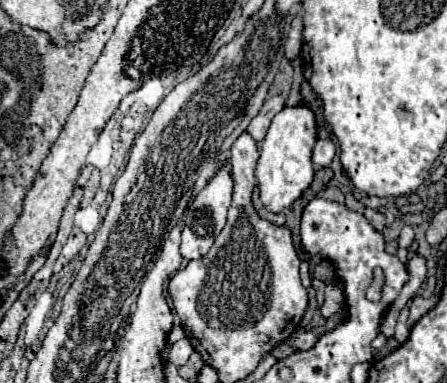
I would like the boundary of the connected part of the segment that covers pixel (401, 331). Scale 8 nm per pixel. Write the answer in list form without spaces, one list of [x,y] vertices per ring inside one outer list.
[[[404,308],[402,310],[402,314],[400,314],[400,320],[398,320],[398,326],[396,326],[396,340],[402,344],[404,340],[406,340],[406,336],[408,336],[408,328],[406,328],[406,318],[408,318],[408,308]]]

